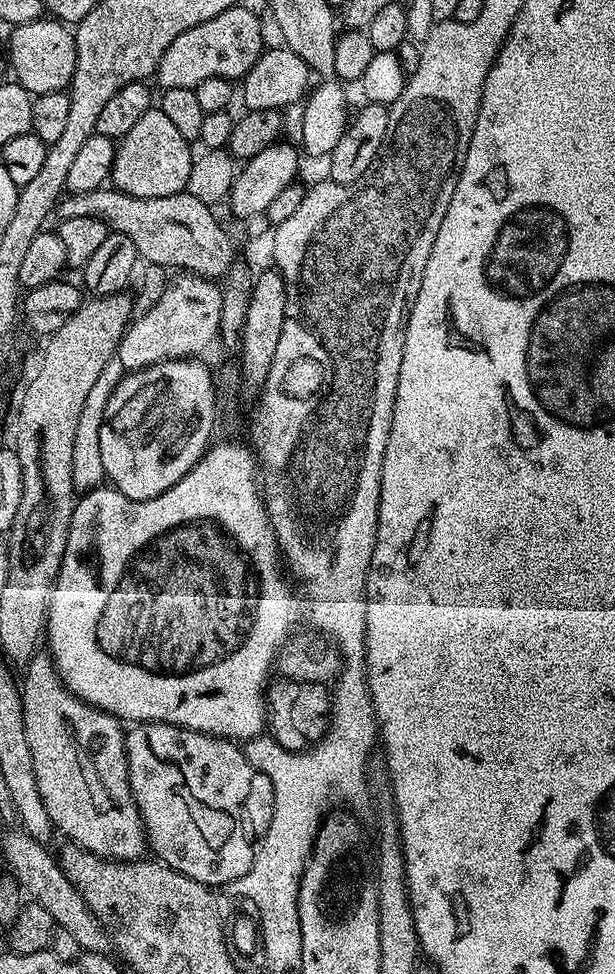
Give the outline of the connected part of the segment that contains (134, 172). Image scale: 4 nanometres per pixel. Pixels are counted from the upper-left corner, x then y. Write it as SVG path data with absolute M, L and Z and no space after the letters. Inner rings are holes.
M153 106L116 146L112 163L111 187L134 198L166 198L170 194L185 191L194 159L193 145L162 114L159 106Z

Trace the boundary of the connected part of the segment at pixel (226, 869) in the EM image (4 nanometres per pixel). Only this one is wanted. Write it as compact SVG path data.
M140 722L136 728L127 733L126 743L128 746L128 777L130 778L130 790L134 794L134 802L140 811L140 817L144 819L144 831L146 844L149 849L156 851L155 859L159 863L167 864L176 872L186 874L186 878L194 878L194 882L202 882L209 886L216 884L235 885L238 878L245 876L252 865L254 855L253 841L244 837L244 799L252 792L252 776L254 769L245 758L243 751L233 741L224 740L221 736L208 736L205 732L195 732L189 728L180 728L177 724L157 724L155 722Z

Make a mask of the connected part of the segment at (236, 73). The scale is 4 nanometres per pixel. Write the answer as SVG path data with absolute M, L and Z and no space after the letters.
M237 6L230 10L222 10L222 14L210 18L210 22L202 22L182 34L178 34L178 38L174 38L174 42L170 42L170 46L166 46L156 67L154 80L160 83L161 89L191 88L193 90L202 82L206 82L206 78L214 78L215 76L236 82L248 73L250 66L254 66L254 62L258 62L265 47L264 28L260 25L259 18L250 9Z

